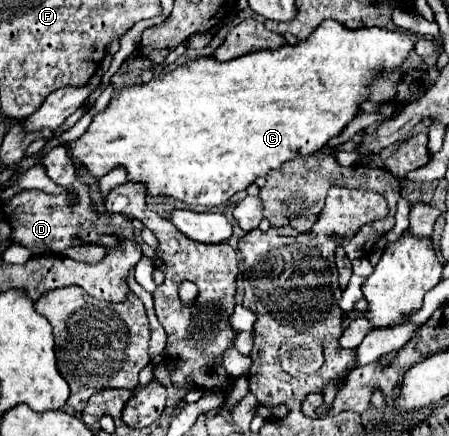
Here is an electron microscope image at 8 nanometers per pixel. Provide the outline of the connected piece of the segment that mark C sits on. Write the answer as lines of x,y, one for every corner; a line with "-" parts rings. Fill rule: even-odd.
324,20
314,34
310,34
306,40
298,42
296,46
282,46
278,50
262,50
262,52
252,52
228,62
218,62
214,56
200,56
192,58
186,64
178,66
176,70
168,72
162,78
154,78
146,84
134,84
124,88
118,96
112,96
106,110
96,114
88,126
88,130
76,138
74,142
68,142
68,154
74,164
82,164
94,178
106,176
110,170
116,166
124,166
128,172
128,182
140,182
146,186
146,196
170,196
176,200
182,200
186,204
202,204
202,206
220,206
224,204
230,196
234,196
240,190
246,190
250,184
254,184
256,178
266,176
268,170
280,168
284,162
292,160
294,156
304,156
304,154
314,154
318,152
330,138
338,136
344,126
360,112
358,104
366,100
368,96
368,86
370,82
380,74
380,70
392,70
398,68
406,58
408,52
414,48
414,44
420,40
418,34
410,30
386,30
386,28
360,28
360,30
348,30
336,20

